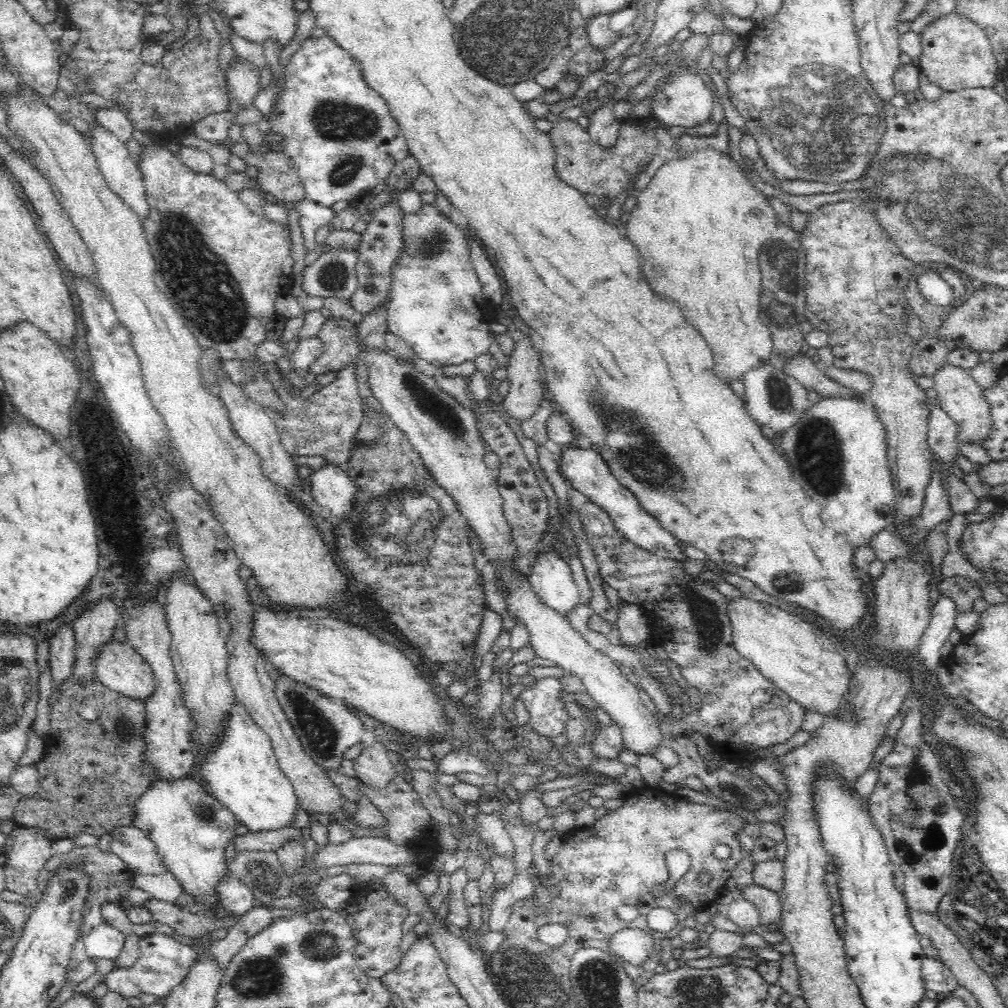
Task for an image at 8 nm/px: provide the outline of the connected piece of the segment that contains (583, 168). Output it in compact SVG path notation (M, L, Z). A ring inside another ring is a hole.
M628 117L620 121L616 144L610 148L603 148L591 139L585 129L582 129L576 121L561 119L554 123L549 131L549 137L555 148L554 170L566 184L574 187L582 194L594 194L604 200L612 202L616 196L630 186L630 182L636 179L647 169L655 154L665 153L664 146L660 145L655 137L654 130L645 129L646 121L640 118Z

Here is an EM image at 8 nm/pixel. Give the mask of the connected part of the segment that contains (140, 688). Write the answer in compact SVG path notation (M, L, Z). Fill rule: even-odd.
M113 636L98 648L94 658L94 676L108 689L126 697L140 699L143 703L156 690L156 681L150 665L130 645L116 640Z

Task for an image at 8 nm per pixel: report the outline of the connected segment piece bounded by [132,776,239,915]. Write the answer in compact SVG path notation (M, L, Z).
M191 776L178 781L154 778L147 792L136 798L134 811L132 825L154 842L163 865L177 878L183 890L190 892L194 897L193 900L204 903L202 914L210 914L210 910L214 910L219 902L214 886L216 882L220 882L222 876L227 875L223 850L237 836L236 827L239 823L234 815L208 791L206 786L203 786L203 783L196 783Z

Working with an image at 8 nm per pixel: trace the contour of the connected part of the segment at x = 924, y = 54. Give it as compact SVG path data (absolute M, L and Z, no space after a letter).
M956 10L948 12L942 16L938 16L936 20L930 20L930 24L926 24L919 33L921 52L918 56L919 64L914 66L912 63L900 66L899 70L894 73L892 82L896 86L896 92L908 94L913 92L915 94L919 86L920 74L926 75L934 84L937 84L945 93L956 92L960 89L972 88L990 88L994 86L997 78L997 60L993 55L990 41L986 36L986 31L982 30L973 20L970 20L966 15L960 14Z

